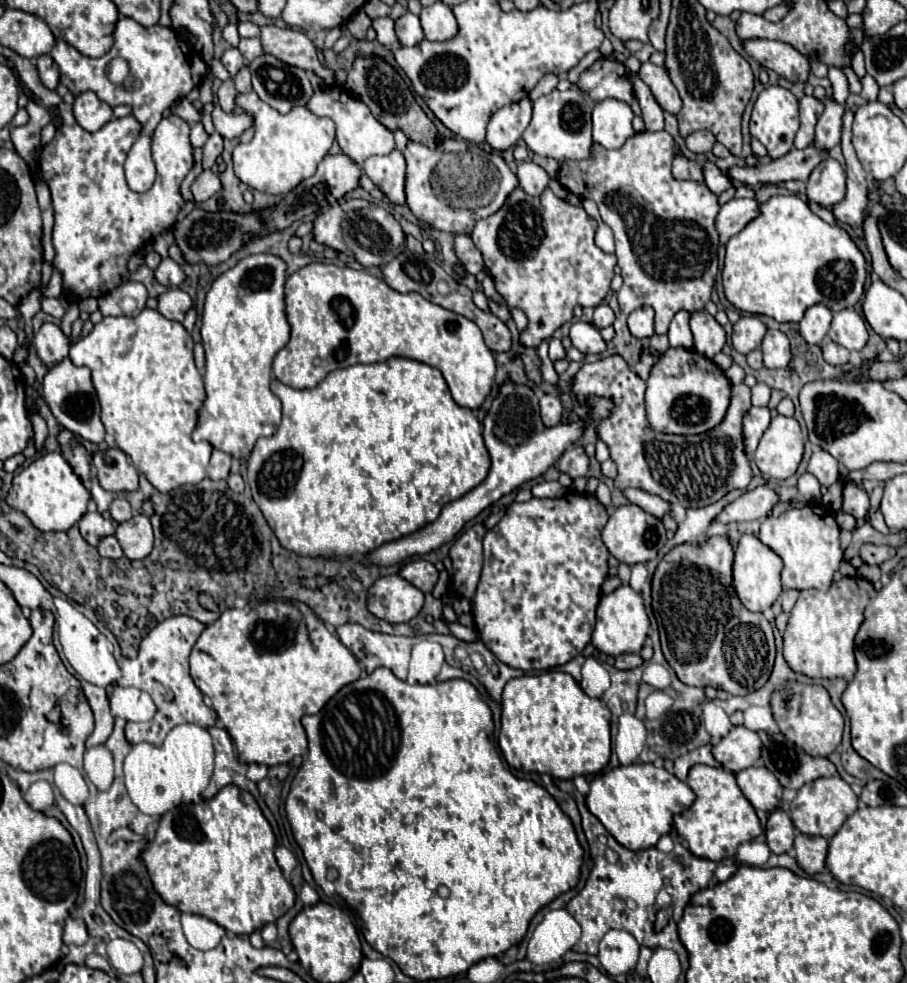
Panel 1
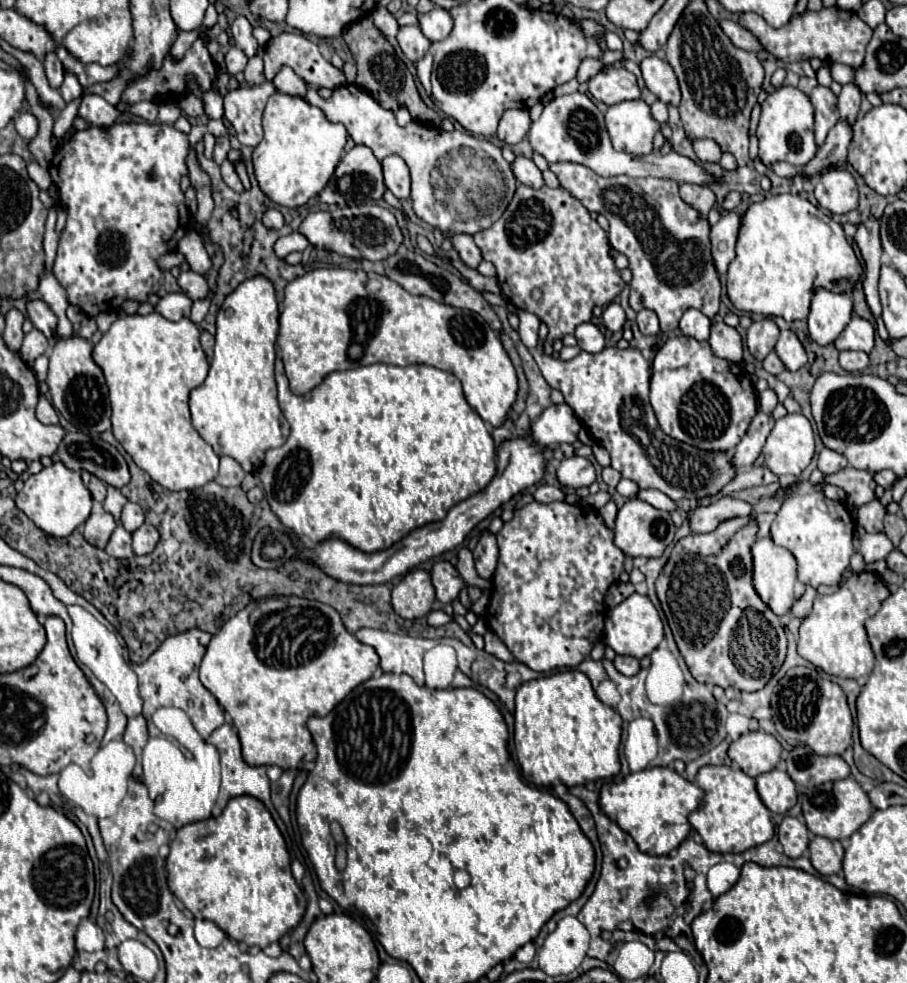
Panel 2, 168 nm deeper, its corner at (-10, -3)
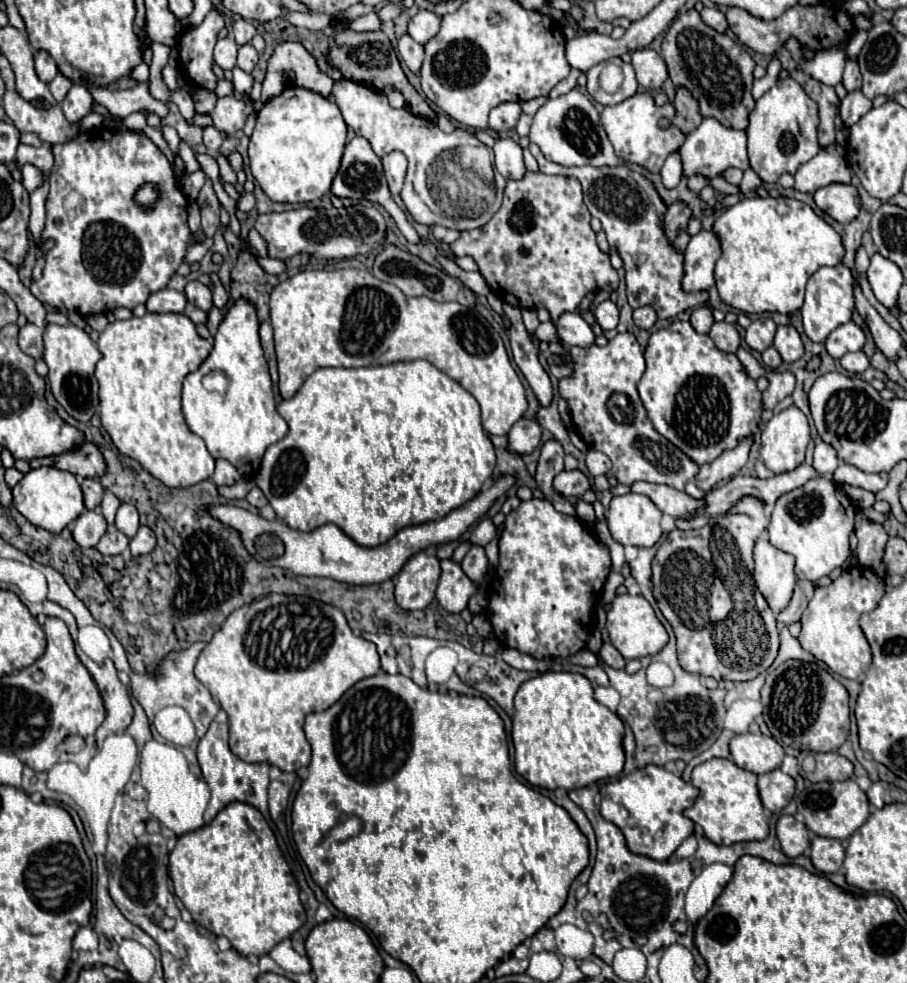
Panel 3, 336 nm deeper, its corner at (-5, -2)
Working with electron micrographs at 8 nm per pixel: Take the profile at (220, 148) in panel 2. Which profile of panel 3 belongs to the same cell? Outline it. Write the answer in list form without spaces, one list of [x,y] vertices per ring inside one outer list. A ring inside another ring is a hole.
[[[208,126],[204,130],[204,144],[206,144],[206,148],[208,148],[210,154],[216,154],[218,148],[220,148],[220,144],[222,144],[222,134],[214,126]]]

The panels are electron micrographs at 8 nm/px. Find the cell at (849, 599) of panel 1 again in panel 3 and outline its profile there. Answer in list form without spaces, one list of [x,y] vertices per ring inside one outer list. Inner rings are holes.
[[[850,568],[848,572],[842,572],[830,586],[816,588],[808,608],[802,614],[802,632],[798,638],[802,648],[822,660],[832,672],[844,678],[860,678],[870,668],[872,654],[858,620],[864,612],[872,612],[882,596],[884,580],[862,568]]]

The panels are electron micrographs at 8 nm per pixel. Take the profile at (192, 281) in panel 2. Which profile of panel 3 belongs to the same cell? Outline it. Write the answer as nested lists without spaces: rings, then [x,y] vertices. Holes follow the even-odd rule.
[[[198,280],[188,282],[188,286],[186,286],[184,292],[186,292],[188,302],[194,304],[196,308],[204,310],[204,312],[208,312],[208,310],[214,306],[214,304],[212,304],[212,290],[210,290],[208,286],[204,286],[202,282],[198,282]]]

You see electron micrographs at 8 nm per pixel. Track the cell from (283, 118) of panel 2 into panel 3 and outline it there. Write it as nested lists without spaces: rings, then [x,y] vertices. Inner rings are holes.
[[[288,86],[258,112],[248,146],[250,170],[270,200],[282,204],[312,202],[330,190],[340,168],[344,144],[346,122],[340,108],[312,90]]]

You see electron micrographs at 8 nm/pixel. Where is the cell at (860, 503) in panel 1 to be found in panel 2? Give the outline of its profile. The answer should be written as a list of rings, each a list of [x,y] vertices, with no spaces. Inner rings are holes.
[[[865,503],[859,507],[857,513],[859,513],[859,525],[863,525],[867,533],[883,531],[885,507],[881,503]]]

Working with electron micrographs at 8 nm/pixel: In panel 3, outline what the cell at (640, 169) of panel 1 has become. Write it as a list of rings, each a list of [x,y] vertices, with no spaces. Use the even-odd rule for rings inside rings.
[[[574,166],[568,168],[568,176],[576,176],[582,182],[584,190],[584,202],[594,218],[598,218],[604,226],[604,232],[608,236],[610,246],[614,246],[624,260],[626,270],[626,286],[628,286],[628,302],[632,308],[638,306],[652,306],[658,314],[658,318],[668,320],[674,318],[678,312],[684,312],[688,308],[694,308],[698,304],[708,302],[708,292],[696,292],[686,294],[682,290],[682,254],[674,252],[666,240],[662,240],[662,216],[666,214],[666,208],[662,200],[658,198],[652,184],[640,176],[638,172],[632,172],[626,166]]]

